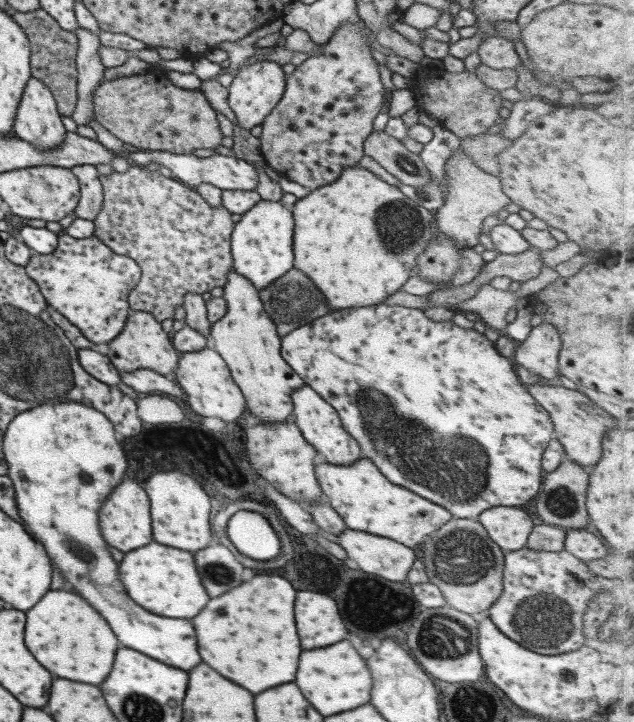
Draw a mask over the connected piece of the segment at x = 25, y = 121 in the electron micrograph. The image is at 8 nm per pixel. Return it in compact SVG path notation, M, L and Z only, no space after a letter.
M31 77L19 99L13 134L31 143L40 151L52 151L62 143L66 130L62 126L51 91L35 77Z

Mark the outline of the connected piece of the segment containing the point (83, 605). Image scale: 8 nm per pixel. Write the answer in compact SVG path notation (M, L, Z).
M49 590L25 612L25 646L51 674L83 684L99 684L111 668L117 640L107 622L85 600L69 592Z

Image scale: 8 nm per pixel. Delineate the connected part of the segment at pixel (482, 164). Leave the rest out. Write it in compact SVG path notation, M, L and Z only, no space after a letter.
M483 133L461 138L459 147L467 156L470 156L475 166L487 174L496 176L500 169L496 156L511 143L512 139L508 139L499 133L490 135Z

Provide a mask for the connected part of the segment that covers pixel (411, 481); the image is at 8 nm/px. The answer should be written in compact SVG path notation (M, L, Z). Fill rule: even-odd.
M379 303L363 308L330 311L309 324L291 330L289 334L280 337L280 353L292 371L302 378L304 385L312 388L337 411L342 427L359 445L361 456L371 460L389 482L446 508L453 518L472 519L486 508L496 506L520 507L536 496L544 473L540 465L542 452L554 434L552 422L547 411L526 391L526 387L518 379L513 363L497 353L494 342L487 340L483 334L473 329L459 328L451 321L432 322L423 315L422 309Z

